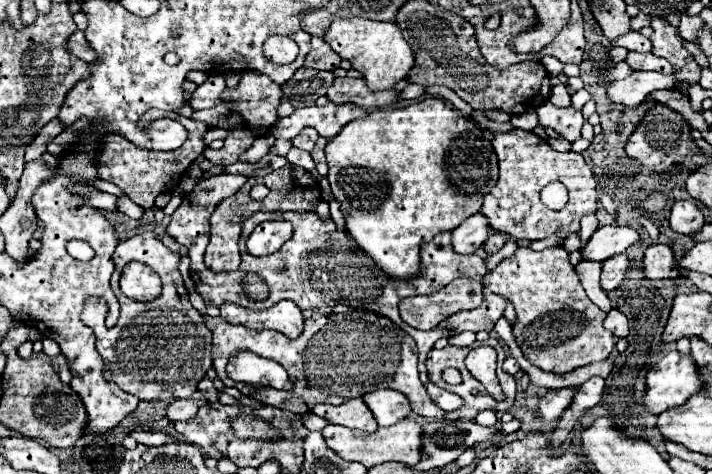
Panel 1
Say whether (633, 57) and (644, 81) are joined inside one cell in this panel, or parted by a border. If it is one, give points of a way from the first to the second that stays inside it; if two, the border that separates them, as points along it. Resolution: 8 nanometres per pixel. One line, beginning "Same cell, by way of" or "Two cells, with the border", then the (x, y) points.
Two cells, with the border (634, 72), (636, 72), (636, 70), (644, 70), (645, 72), (653, 71), (673, 74)

